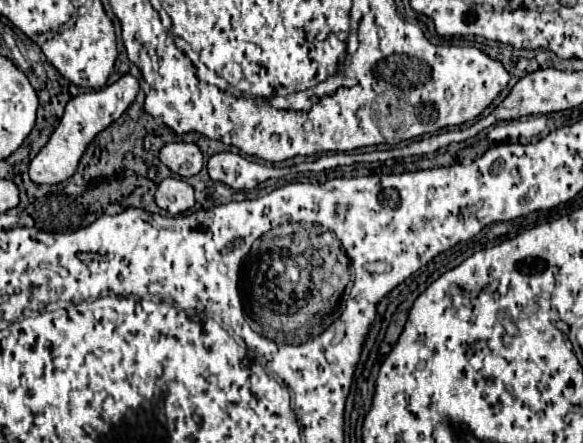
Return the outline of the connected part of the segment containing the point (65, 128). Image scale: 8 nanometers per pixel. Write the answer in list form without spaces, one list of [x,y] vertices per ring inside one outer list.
[[[126,73],[118,81],[114,81],[112,85],[108,85],[108,87],[104,87],[100,91],[80,93],[80,95],[72,97],[68,101],[66,109],[64,109],[64,115],[62,115],[58,127],[50,135],[48,143],[32,159],[32,163],[30,163],[30,179],[34,183],[38,183],[38,185],[44,185],[44,183],[52,185],[52,183],[62,183],[68,177],[72,177],[76,173],[78,161],[80,161],[82,153],[86,151],[86,147],[90,145],[90,141],[128,109],[128,105],[134,101],[138,89],[140,89],[138,79],[134,79],[132,75]]]

